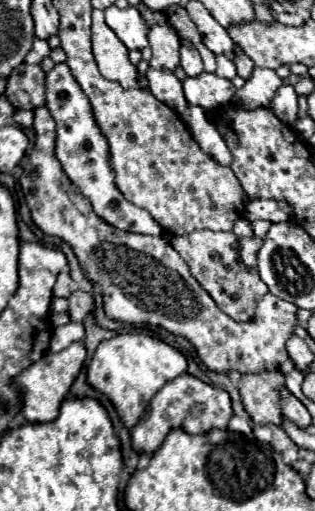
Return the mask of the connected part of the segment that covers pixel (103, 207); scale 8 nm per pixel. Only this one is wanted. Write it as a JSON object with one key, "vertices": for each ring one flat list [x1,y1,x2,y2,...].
{"vertices":[[56,64,46,74,46,108,50,110,50,114,56,122,56,158,60,160,66,176,70,176,70,182,82,192,82,196,86,196,90,200,94,212,118,230,162,236,160,224,146,210,130,204,118,192,118,188,114,184,114,174,108,164,106,138,98,130,98,126,90,114,90,102,84,96,82,88,76,84,76,80,70,74,66,64]]}

